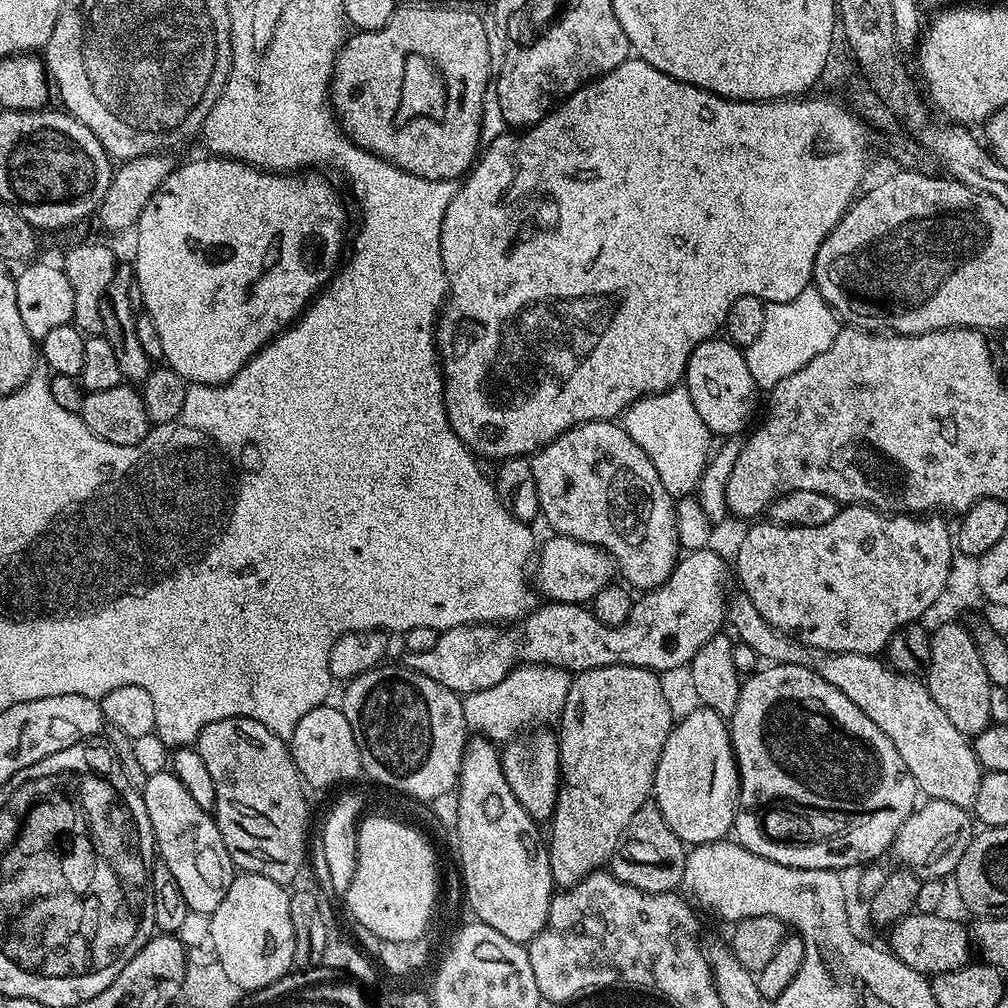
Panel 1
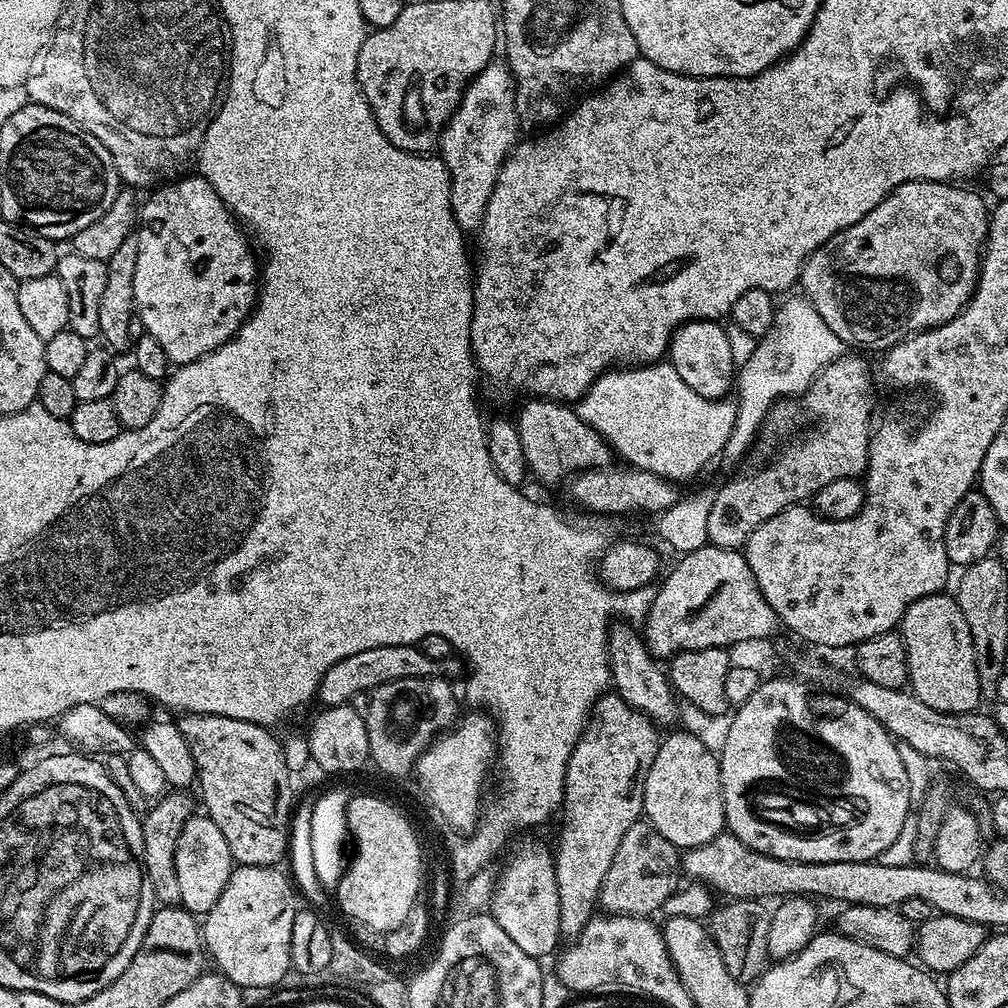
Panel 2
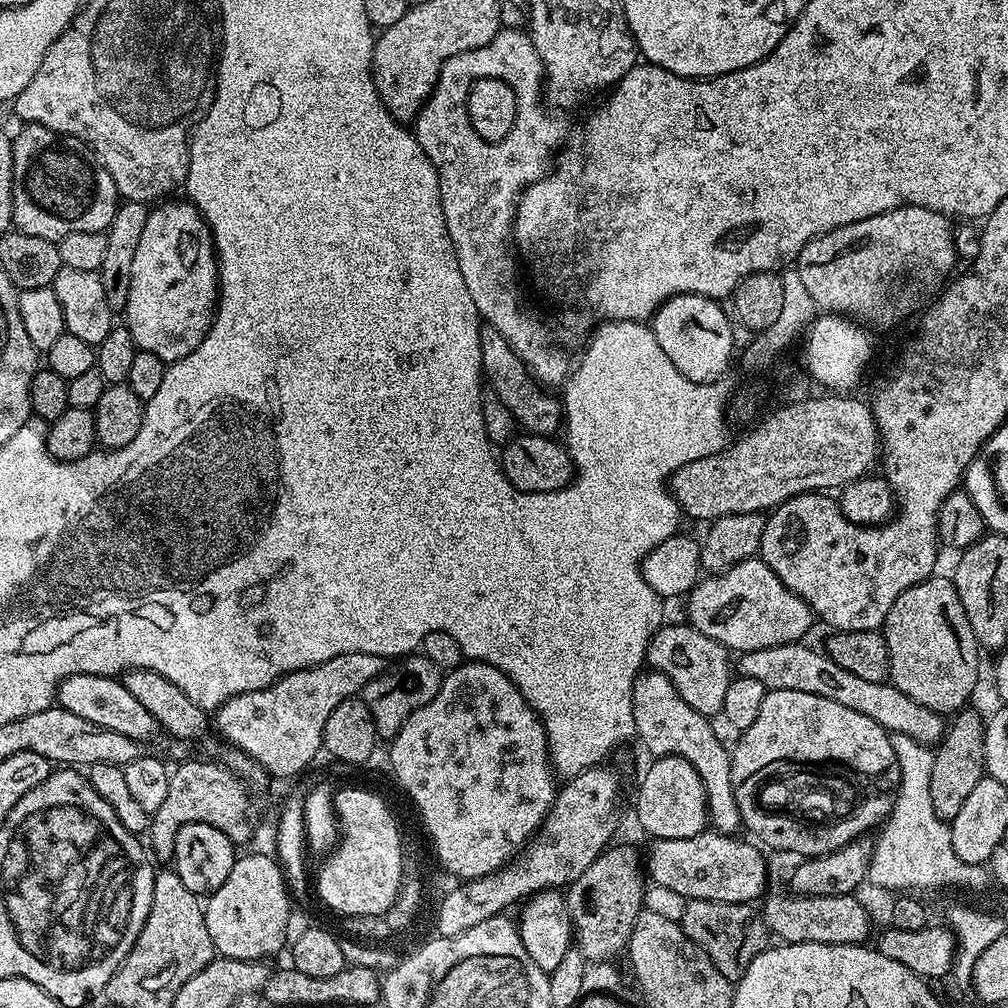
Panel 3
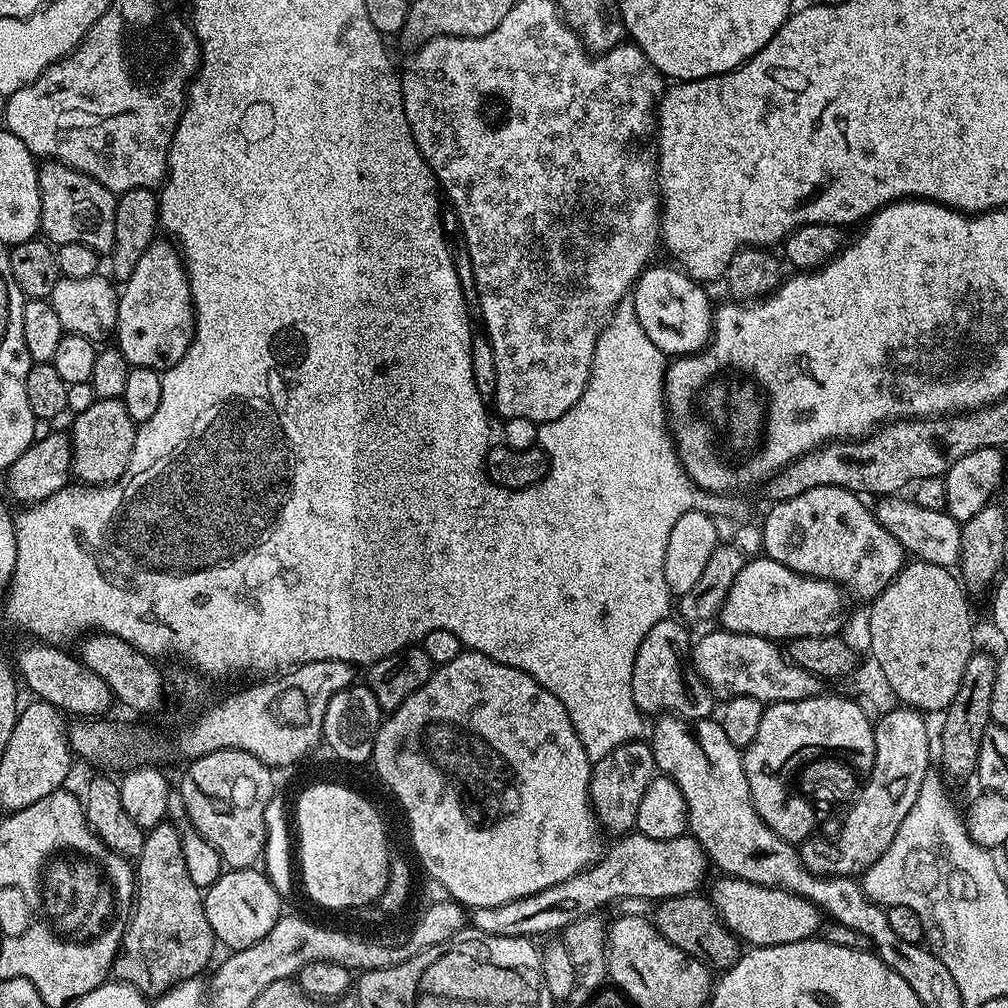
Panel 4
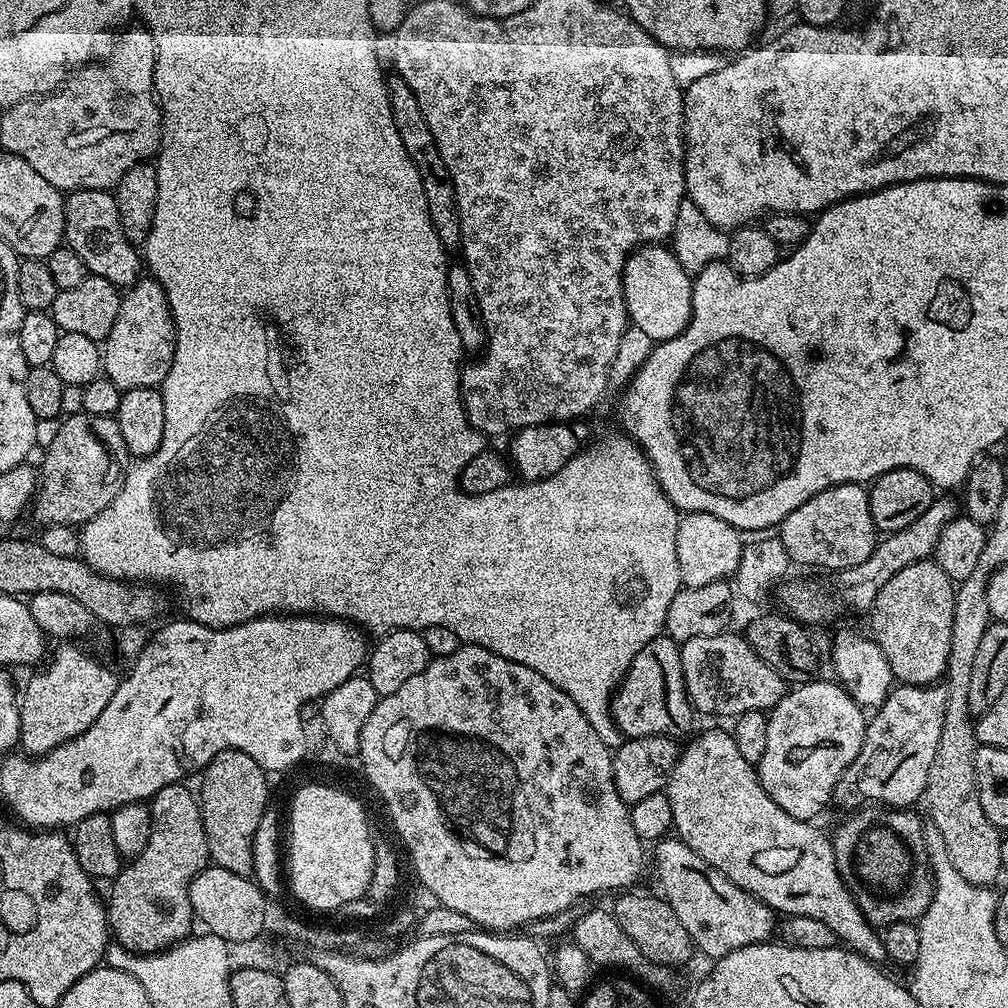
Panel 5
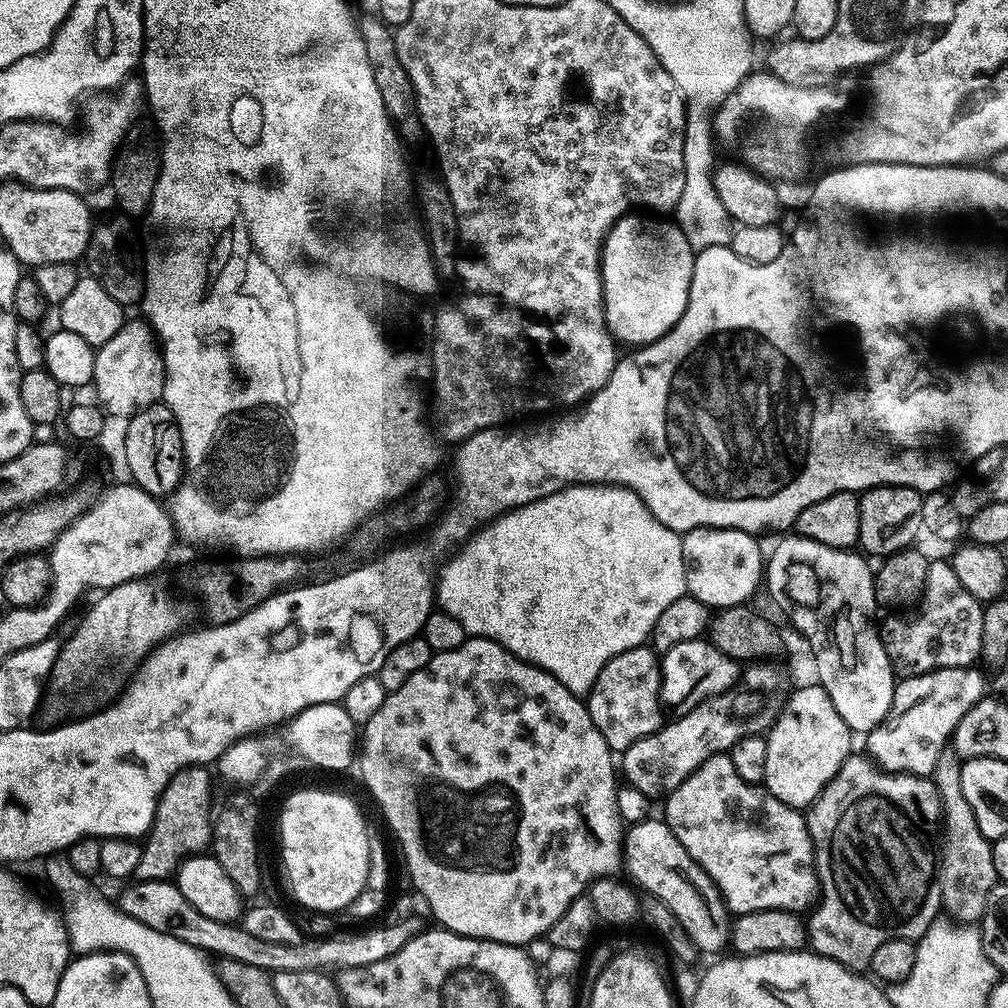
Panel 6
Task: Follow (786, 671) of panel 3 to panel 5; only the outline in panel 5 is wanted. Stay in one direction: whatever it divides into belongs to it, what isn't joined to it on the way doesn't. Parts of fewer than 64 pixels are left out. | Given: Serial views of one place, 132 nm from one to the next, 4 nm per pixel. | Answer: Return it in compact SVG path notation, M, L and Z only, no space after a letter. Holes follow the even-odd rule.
M732 630L710 634L710 638L690 638L680 645L682 674L697 713L735 718L747 712L767 713L786 691L786 682L750 646L743 635Z

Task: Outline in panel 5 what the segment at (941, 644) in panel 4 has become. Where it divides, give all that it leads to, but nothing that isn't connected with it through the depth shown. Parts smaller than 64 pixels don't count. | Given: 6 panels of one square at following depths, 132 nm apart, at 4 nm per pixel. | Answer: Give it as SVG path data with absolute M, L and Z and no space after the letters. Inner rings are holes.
M932 558L914 562L906 566L906 570L898 570L898 574L894 574L894 578L890 578L890 582L878 590L878 598L874 598L870 609L870 636L881 648L893 677L900 684L935 684L943 681L950 658L950 630L954 626L955 597L956 584Z

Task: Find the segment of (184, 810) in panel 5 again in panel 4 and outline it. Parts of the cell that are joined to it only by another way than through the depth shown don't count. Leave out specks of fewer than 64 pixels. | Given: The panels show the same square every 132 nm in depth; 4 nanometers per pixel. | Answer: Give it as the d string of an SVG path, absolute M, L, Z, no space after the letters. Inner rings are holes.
M165 822L147 829L142 854L134 861L134 871L136 894L128 924L124 927L124 937L112 963L111 975L121 984L134 986L145 998L155 998L169 992L174 985L197 977L208 963L211 965L212 951L218 948L218 941L206 918L204 892L194 886L190 873L186 871L186 858L182 854L182 842L175 824Z

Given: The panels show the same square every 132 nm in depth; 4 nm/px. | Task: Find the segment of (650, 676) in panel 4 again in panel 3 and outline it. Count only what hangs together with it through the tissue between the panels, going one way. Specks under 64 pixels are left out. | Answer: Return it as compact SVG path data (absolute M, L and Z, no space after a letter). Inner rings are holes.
M687 622L681 624L665 623L652 635L648 643L646 664L649 669L661 672L670 678L674 690L698 710L698 714L709 718L720 716L722 701L726 698L726 686L730 686L734 675L733 669L728 669L729 649L714 638L702 634Z

